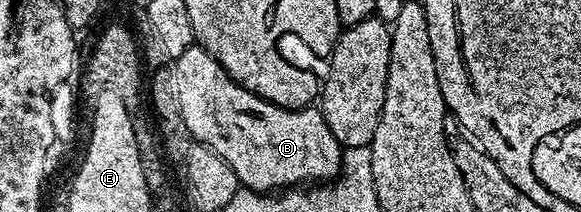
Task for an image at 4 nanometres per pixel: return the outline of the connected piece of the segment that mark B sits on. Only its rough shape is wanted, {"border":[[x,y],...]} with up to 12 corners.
{"border":[[198,46],[174,57],[185,126],[244,189],[338,176],[318,107],[242,88]]}

